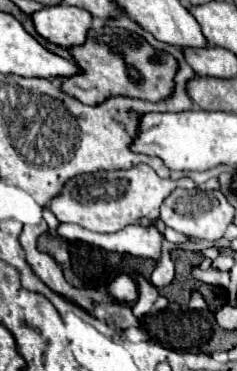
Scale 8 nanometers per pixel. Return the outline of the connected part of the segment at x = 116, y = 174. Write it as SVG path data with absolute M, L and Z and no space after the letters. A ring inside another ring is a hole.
M140 163L126 171L112 171L112 173L100 171L100 173L74 177L72 181L66 183L62 195L50 201L48 209L62 223L76 223L96 233L116 233L128 223L140 223L140 225L154 223L158 219L158 207L162 199L174 187L194 189L196 185L190 178L183 178L179 181L162 179L156 175L156 171L150 165Z

